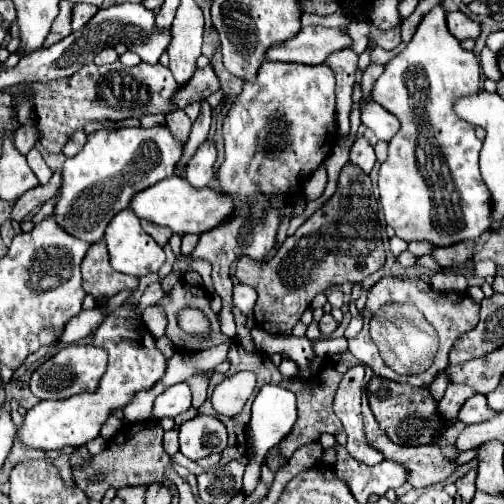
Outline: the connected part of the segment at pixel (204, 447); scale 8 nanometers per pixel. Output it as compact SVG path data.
M195 416L179 428L181 454L199 460L209 454L221 454L227 448L227 430L215 416Z

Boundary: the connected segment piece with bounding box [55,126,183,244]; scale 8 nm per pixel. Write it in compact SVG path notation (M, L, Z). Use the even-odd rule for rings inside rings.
M169 126L99 130L87 136L87 144L83 146L83 150L77 156L67 158L63 164L63 186L61 186L55 218L59 220L59 224L63 224L63 228L67 228L67 232L75 234L81 240L87 240L89 244L101 240L111 218L123 208L127 208L131 194L171 176L171 168L175 166L175 160L179 160L181 152L183 152L183 144L171 134Z

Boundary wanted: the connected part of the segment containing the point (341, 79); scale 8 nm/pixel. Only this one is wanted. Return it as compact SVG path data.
M349 48L337 50L331 56L327 56L325 64L335 72L337 80L337 124L339 132L343 136L349 136L351 124L349 124L349 114L351 114L351 92L353 84L357 80L357 54Z

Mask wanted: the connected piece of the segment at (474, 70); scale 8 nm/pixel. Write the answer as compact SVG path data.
M443 6L433 8L423 18L407 48L391 58L385 72L375 82L373 100L401 122L399 132L389 140L389 156L379 168L379 196L385 222L401 240L451 246L463 240L477 240L485 230L489 230L491 198L487 196L487 186L479 176L481 140L475 136L475 126L455 114L455 102L463 96L479 94L481 88L481 66L475 54L463 50L459 40L449 34Z

